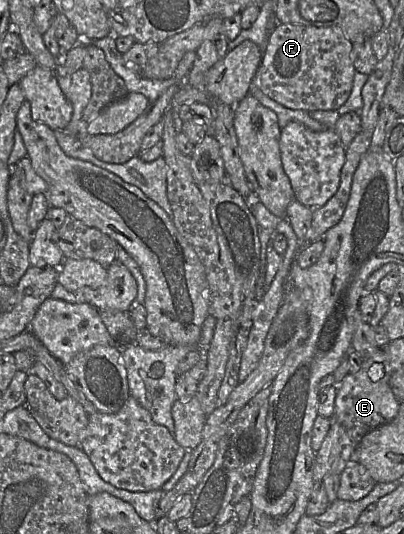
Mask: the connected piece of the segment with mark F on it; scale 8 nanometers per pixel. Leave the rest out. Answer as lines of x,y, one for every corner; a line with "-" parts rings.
278,23
271,31
254,84
268,97
290,109
311,111
334,110
349,98
355,68
351,60
352,42
339,27
316,27

